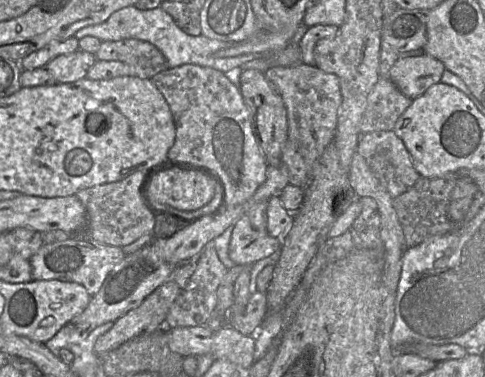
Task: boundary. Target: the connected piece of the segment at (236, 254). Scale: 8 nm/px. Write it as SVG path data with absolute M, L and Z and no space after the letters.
M246 214L233 226L229 256L235 265L251 266L282 248L282 239L254 228Z

